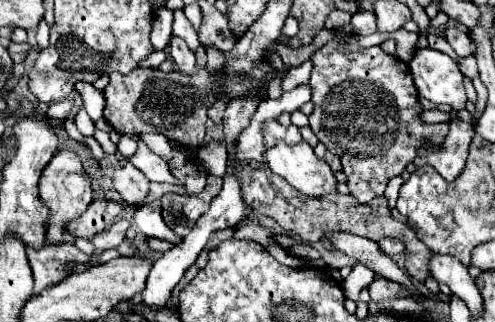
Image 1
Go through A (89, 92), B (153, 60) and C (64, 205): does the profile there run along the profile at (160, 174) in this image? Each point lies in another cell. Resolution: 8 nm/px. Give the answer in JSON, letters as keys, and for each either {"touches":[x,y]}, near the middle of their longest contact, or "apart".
{"A":"apart","B":"apart","C":"apart"}

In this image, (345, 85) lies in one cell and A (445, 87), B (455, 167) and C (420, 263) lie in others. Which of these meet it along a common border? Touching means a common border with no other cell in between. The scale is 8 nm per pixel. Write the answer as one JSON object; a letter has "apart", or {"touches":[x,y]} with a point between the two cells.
{"A":{"touches":[412,79]},"B":{"touches":[447,134]},"C":{"touches":[365,202]}}

